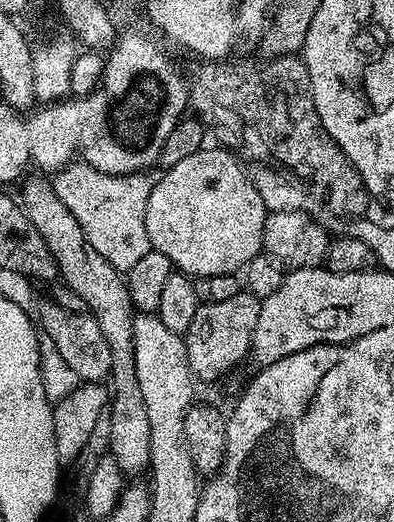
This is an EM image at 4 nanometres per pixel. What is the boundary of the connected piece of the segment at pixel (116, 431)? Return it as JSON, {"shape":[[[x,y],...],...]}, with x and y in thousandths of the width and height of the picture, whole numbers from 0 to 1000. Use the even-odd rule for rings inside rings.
{"shape":[[[86,333],[53,347],[56,375],[51,374],[51,397],[66,406],[66,416],[102,441],[102,456],[132,479],[132,494],[147,511],[147,527],[155,542],[170,552],[193,556],[203,571],[213,571],[226,603],[239,607],[244,625],[254,625],[254,640],[264,640],[264,655],[274,655],[274,670],[284,670],[284,701],[279,703],[279,720],[289,728],[289,751],[284,743],[284,764],[274,774],[279,791],[279,862],[277,874],[294,877],[312,912],[322,916],[350,916],[350,912],[373,902],[381,893],[381,856],[386,854],[386,830],[376,810],[376,785],[365,780],[365,761],[355,747],[355,732],[345,732],[345,709],[340,707],[340,607],[345,592],[335,571],[325,563],[320,546],[320,529],[307,519],[289,513],[287,506],[274,502],[223,464],[213,441],[193,418],[183,414],[183,404],[162,395],[162,387],[142,375],[129,347],[114,335]]]}

